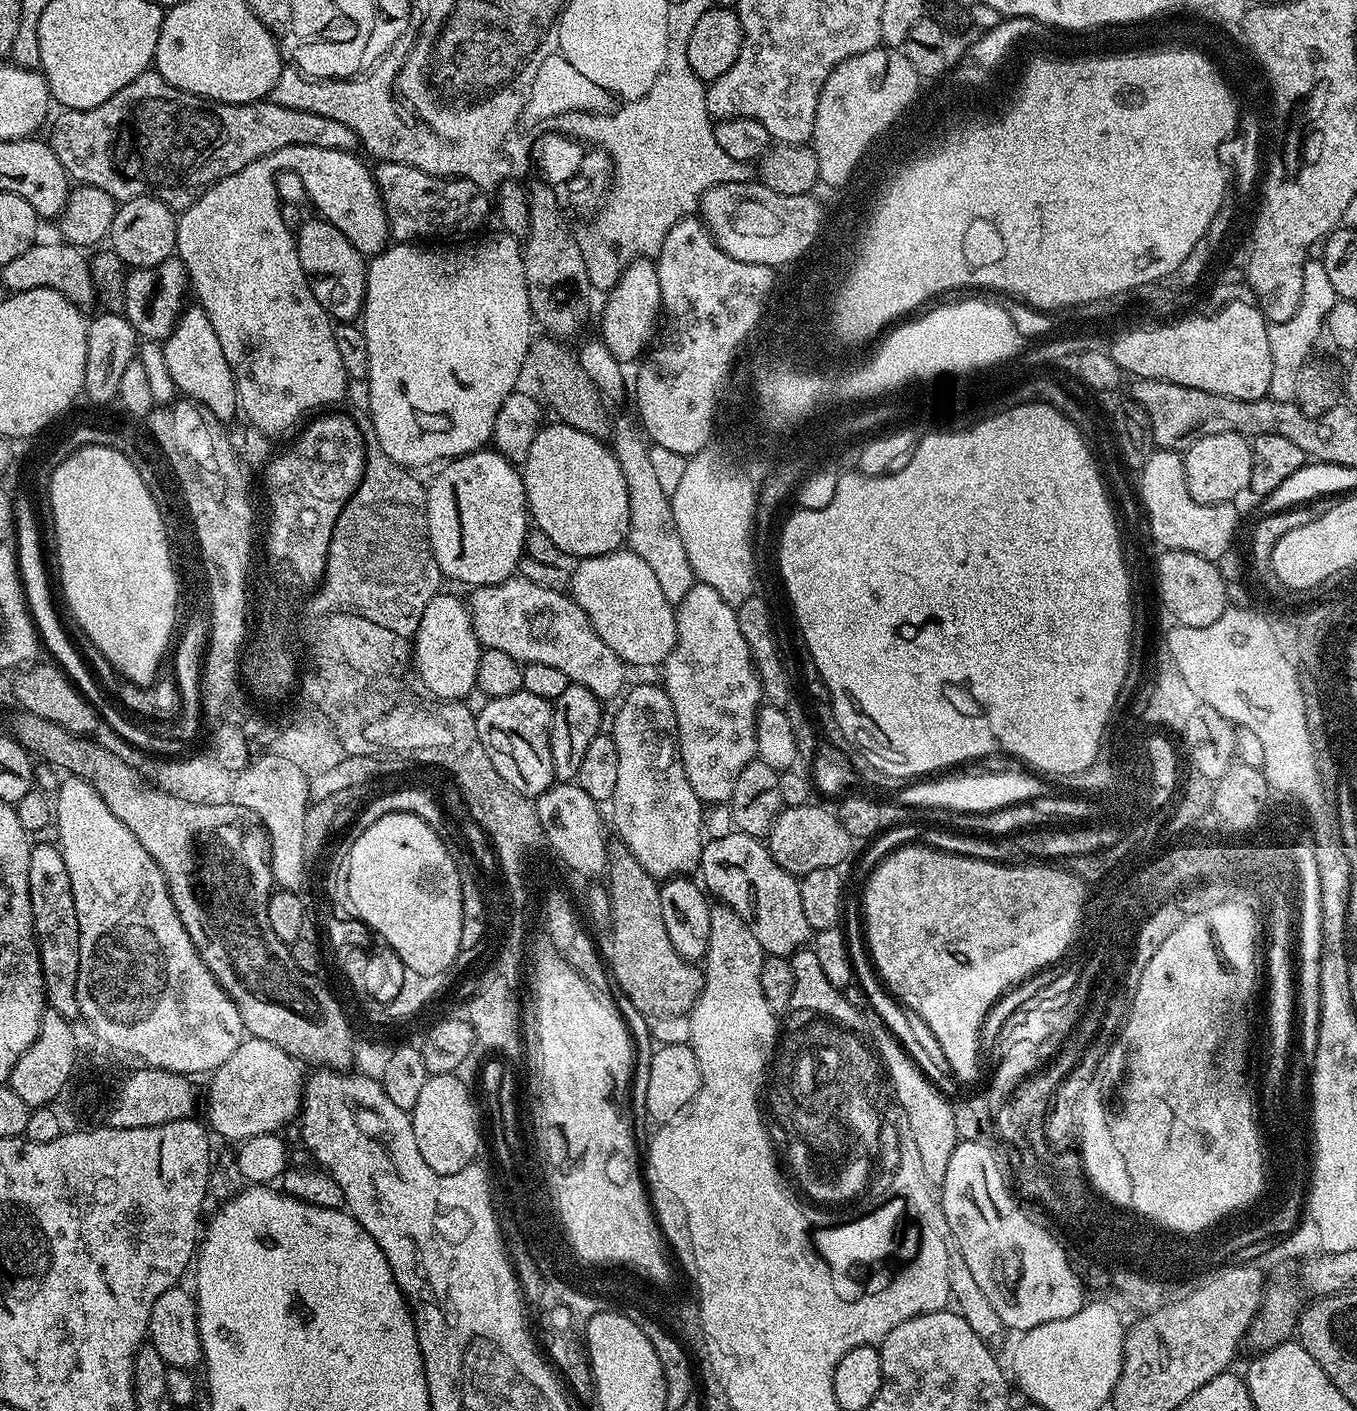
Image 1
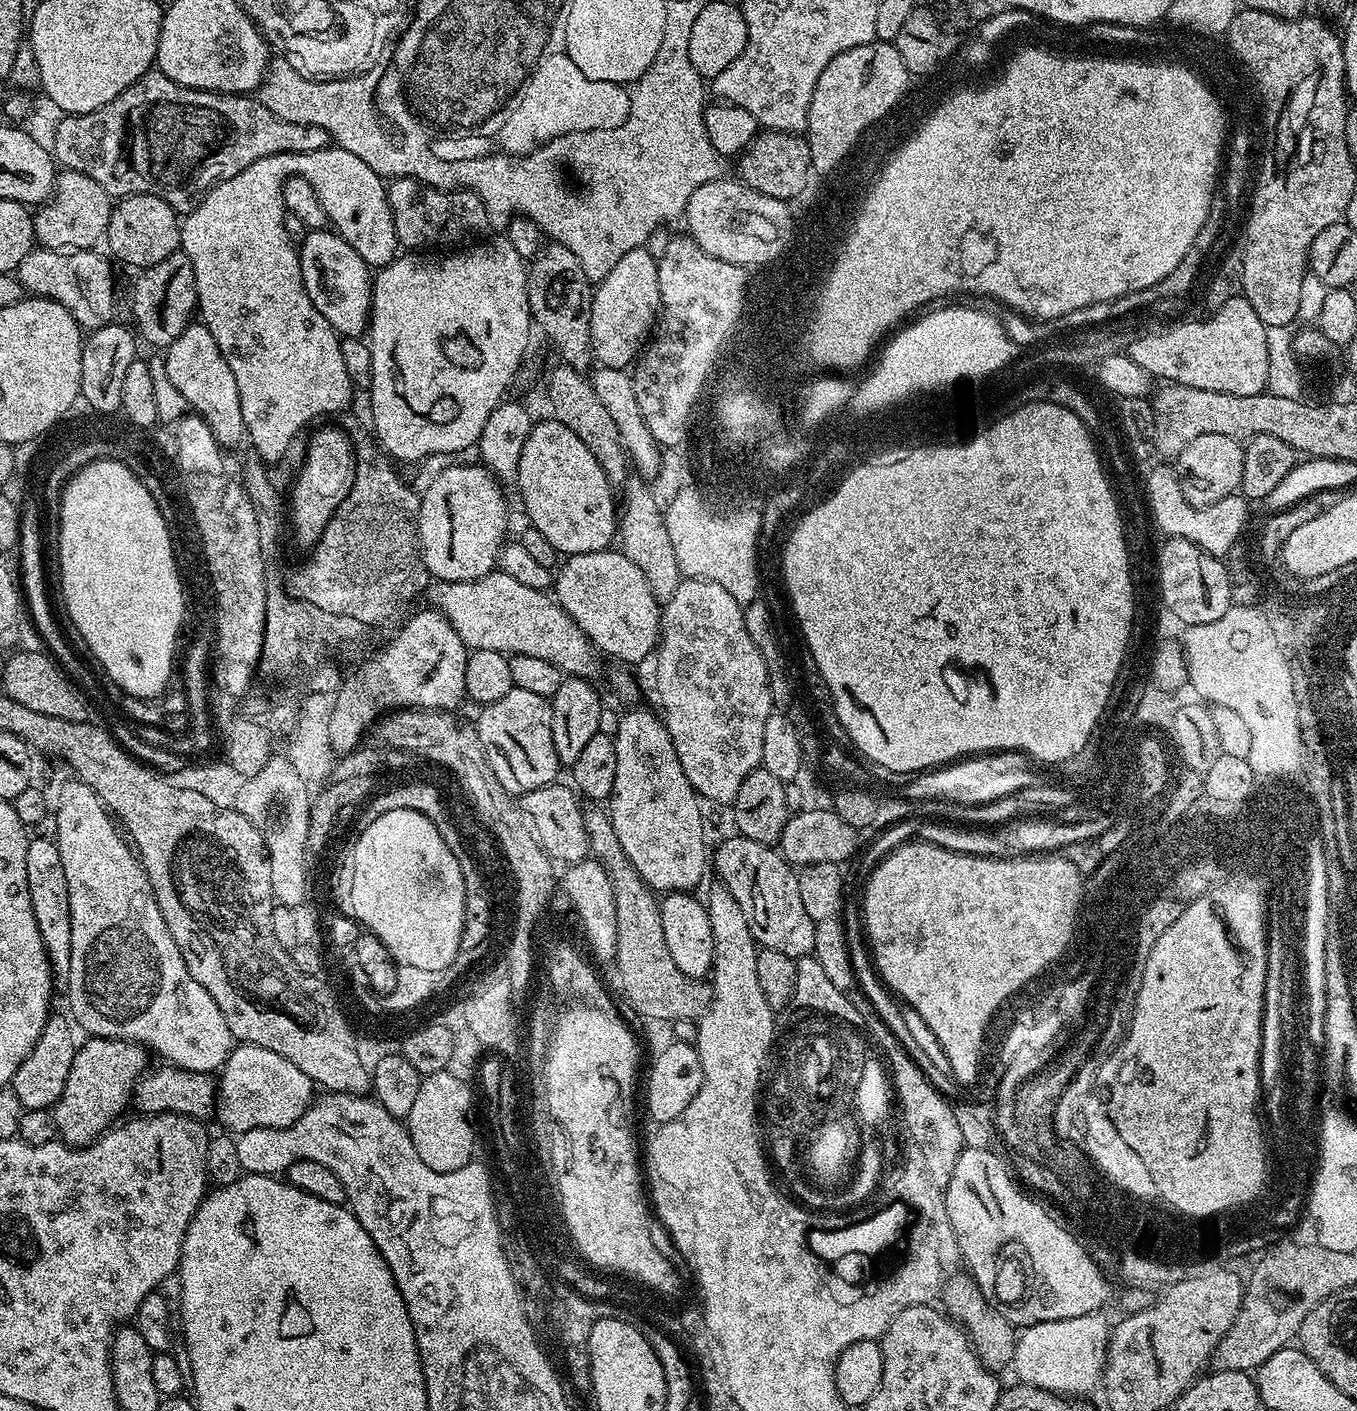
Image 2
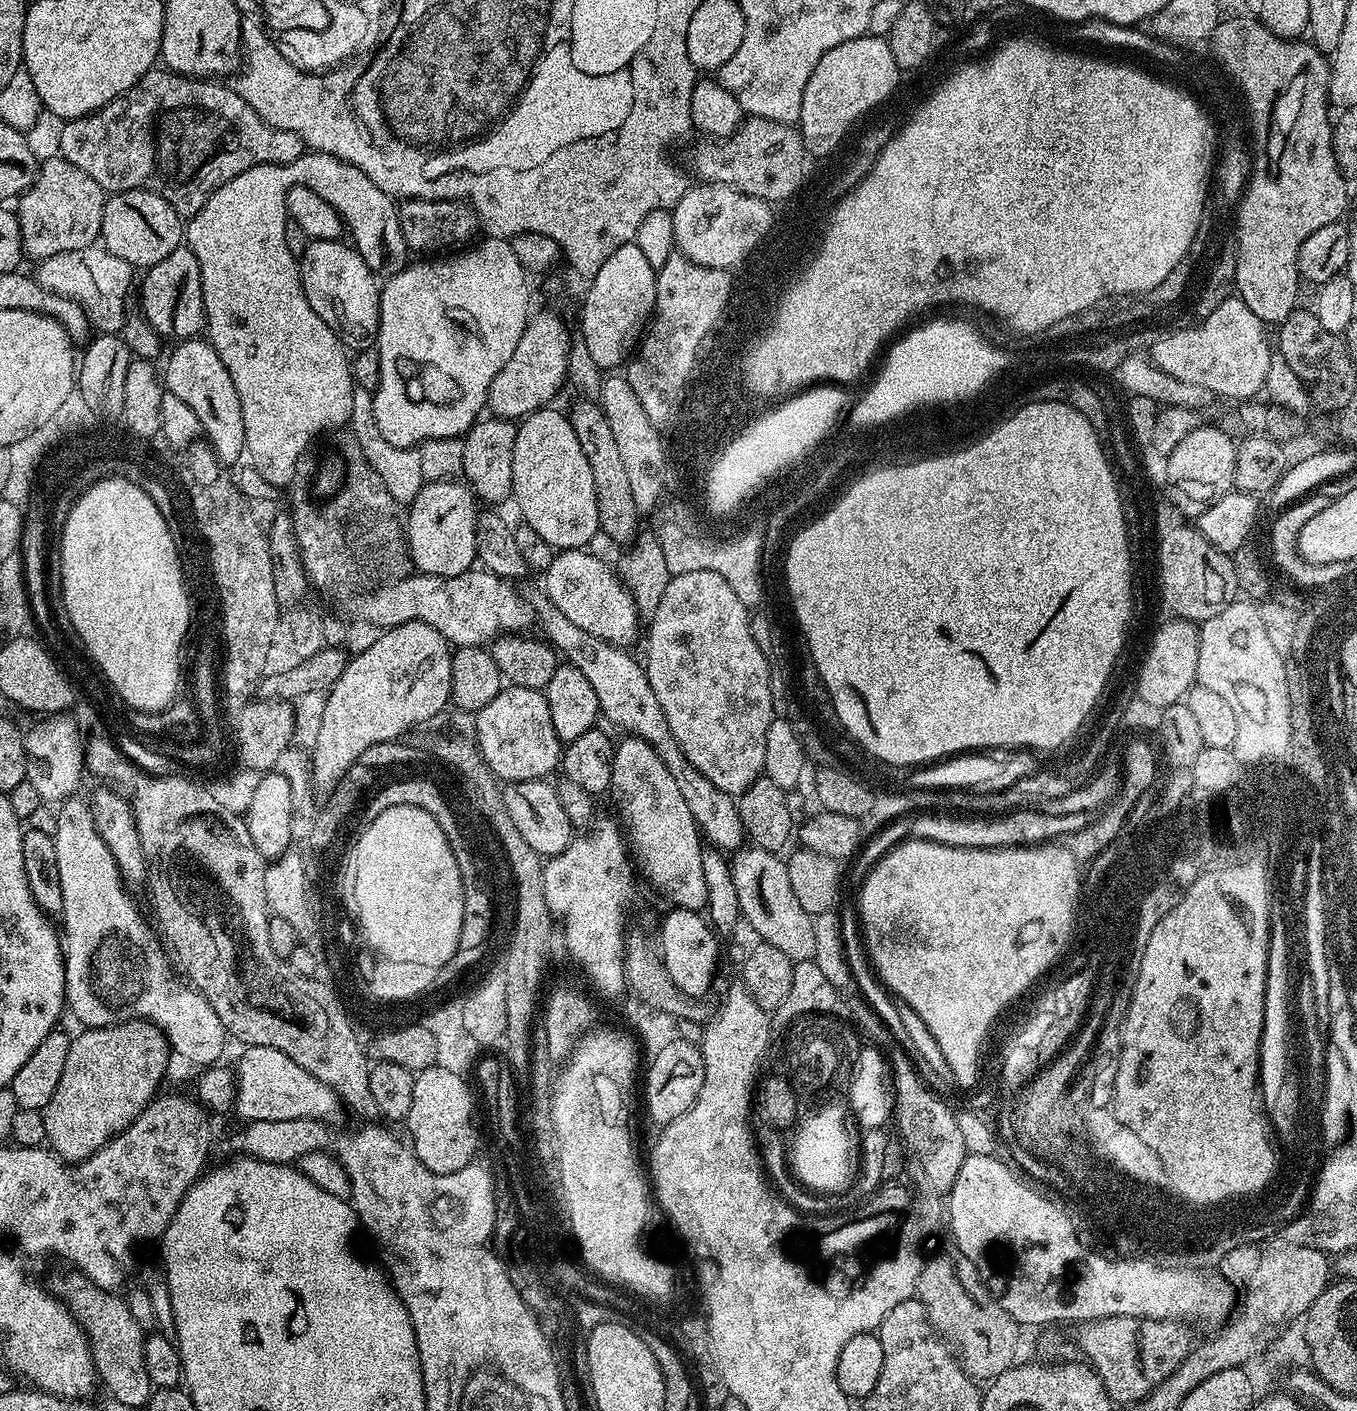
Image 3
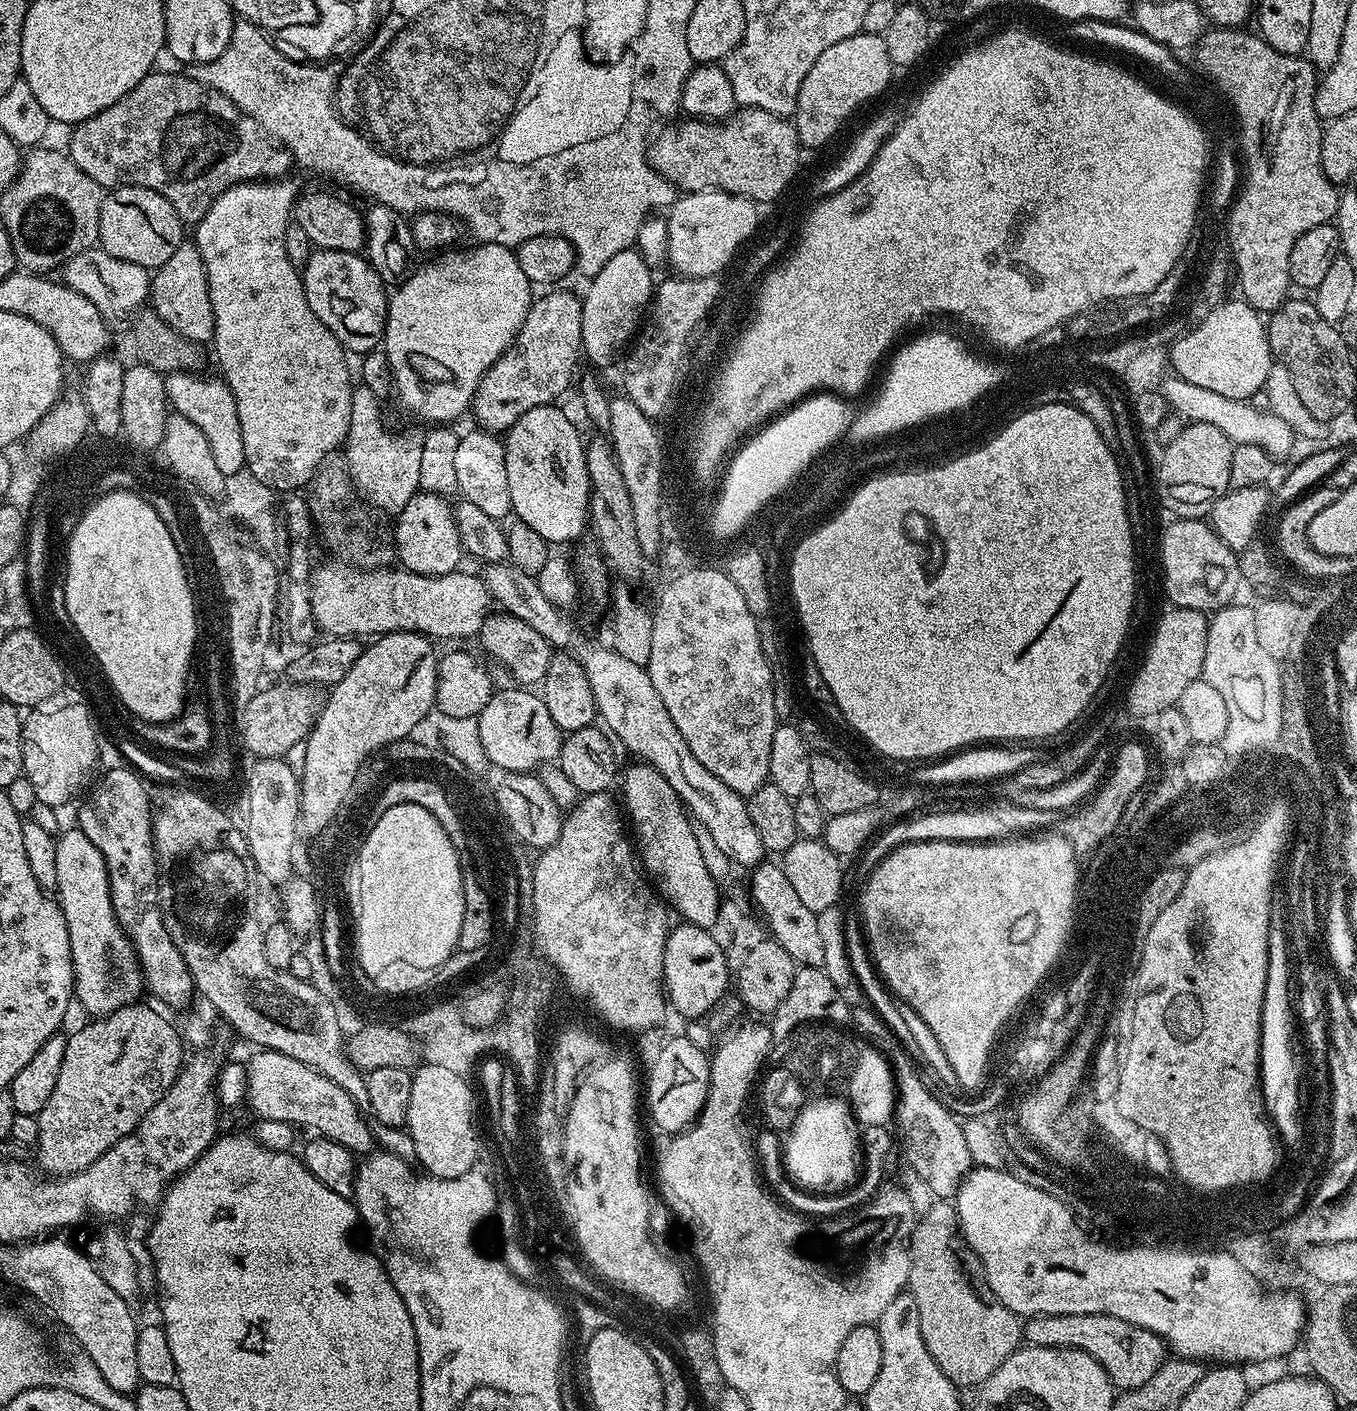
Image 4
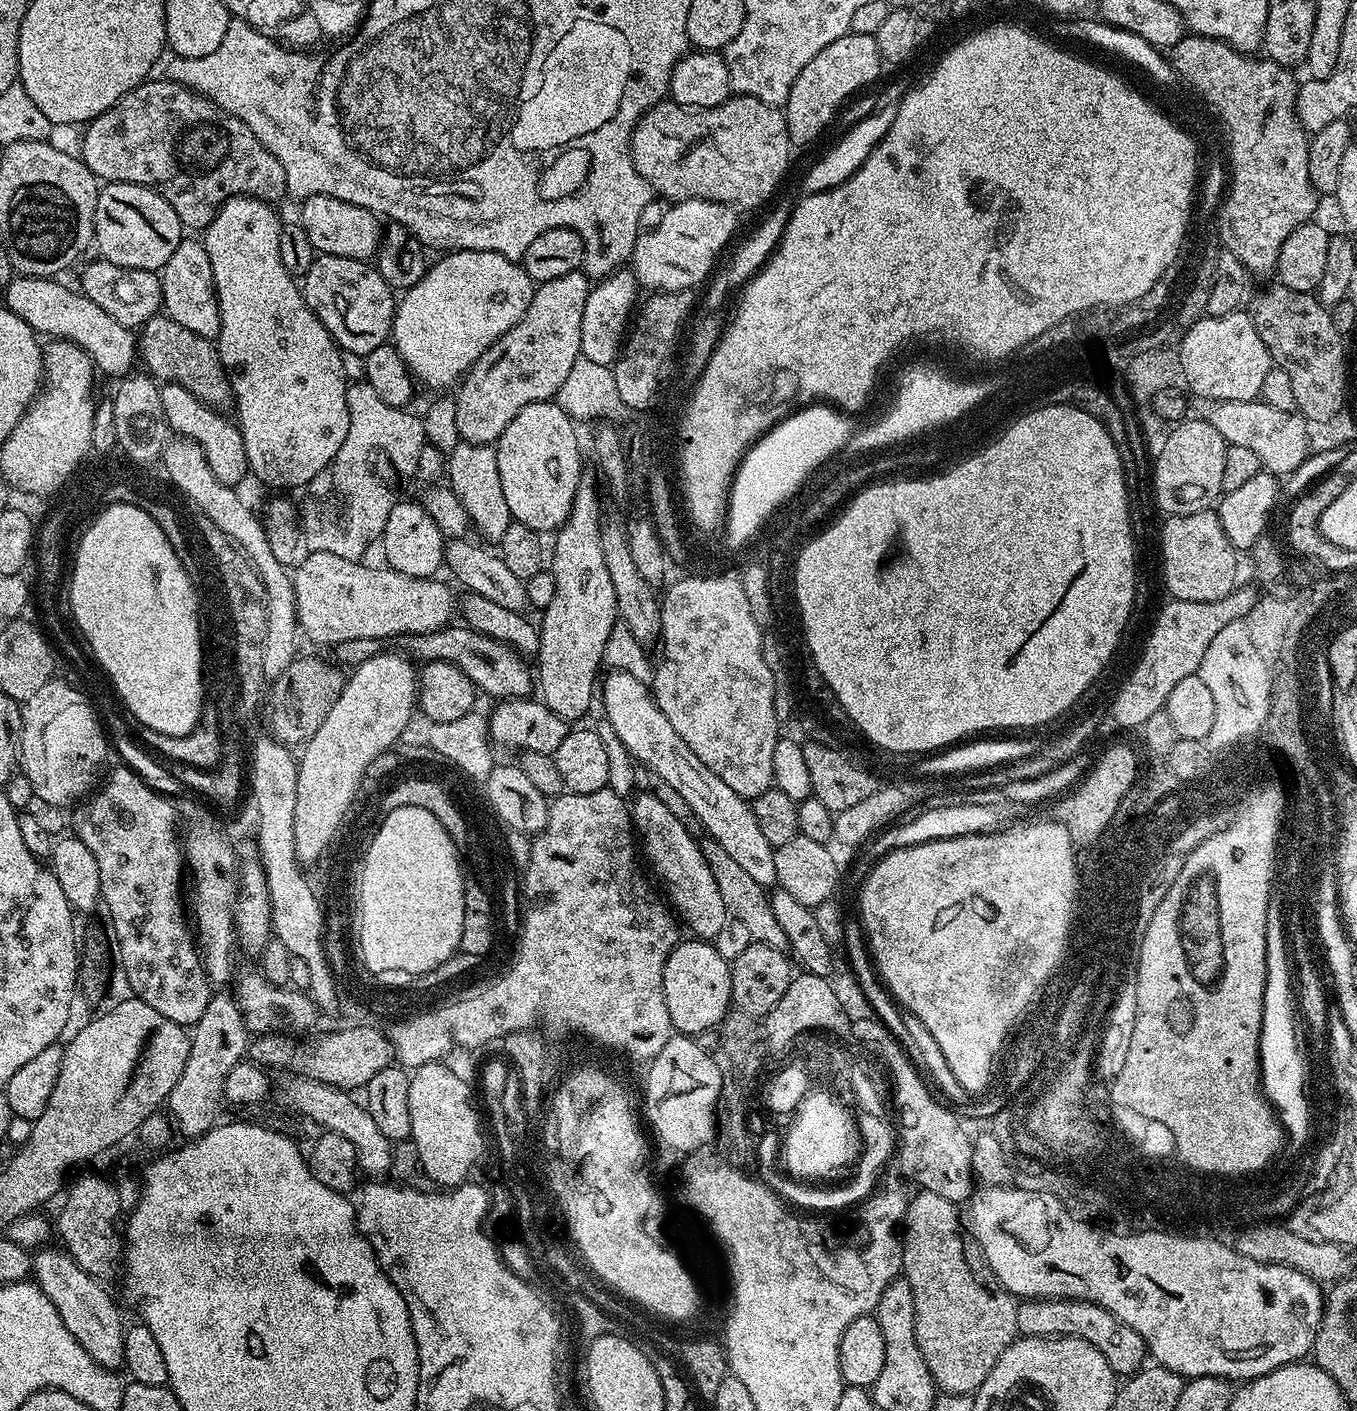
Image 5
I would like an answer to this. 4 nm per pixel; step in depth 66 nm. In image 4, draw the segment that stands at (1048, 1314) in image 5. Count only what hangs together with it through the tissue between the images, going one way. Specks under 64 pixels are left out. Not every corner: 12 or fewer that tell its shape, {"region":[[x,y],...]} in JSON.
{"region":[[1106,1314],[1034,1316],[1033,1348],[1077,1348],[1116,1390],[1166,1359],[1159,1336]]}

